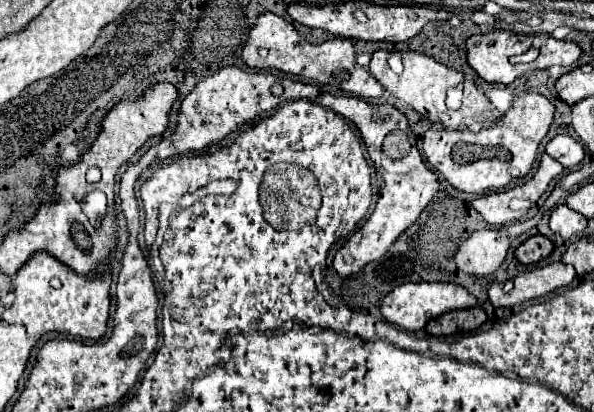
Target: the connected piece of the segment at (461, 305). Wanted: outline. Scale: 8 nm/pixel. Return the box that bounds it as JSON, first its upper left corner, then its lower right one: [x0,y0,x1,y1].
[380,283,476,331]

